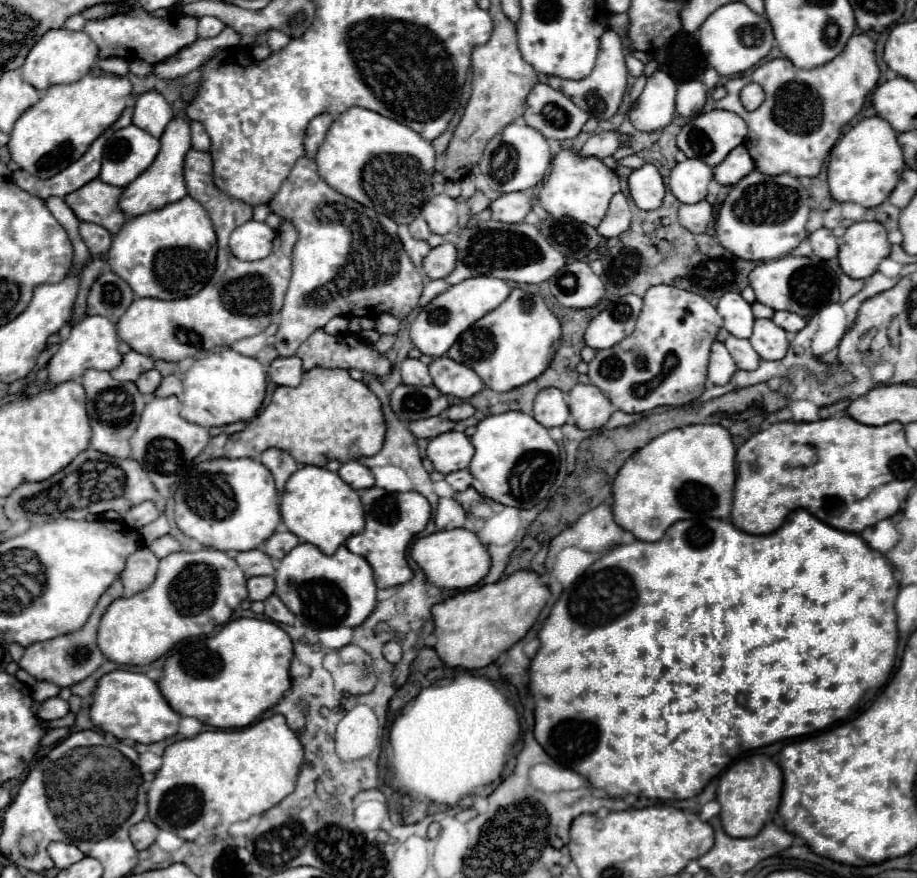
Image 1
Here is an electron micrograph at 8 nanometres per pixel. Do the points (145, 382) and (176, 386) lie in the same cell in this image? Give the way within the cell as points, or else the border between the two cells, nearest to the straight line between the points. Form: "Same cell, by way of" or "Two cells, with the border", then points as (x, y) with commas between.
Two cells, with the border (154, 395), (155, 390), (157, 390), (157, 388), (161, 385), (163, 374)

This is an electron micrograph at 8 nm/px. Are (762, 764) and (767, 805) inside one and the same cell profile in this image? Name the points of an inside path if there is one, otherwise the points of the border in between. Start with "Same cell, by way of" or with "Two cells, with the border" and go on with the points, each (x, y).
Same cell, by way of (770, 802)

